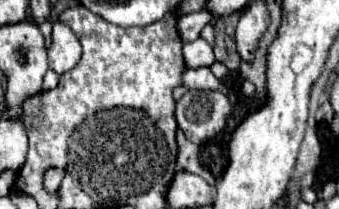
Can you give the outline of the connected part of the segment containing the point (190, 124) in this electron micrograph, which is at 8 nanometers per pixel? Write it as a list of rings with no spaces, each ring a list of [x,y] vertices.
[[[188,91],[176,103],[176,121],[192,143],[204,143],[216,137],[232,111],[226,95],[220,91]]]

